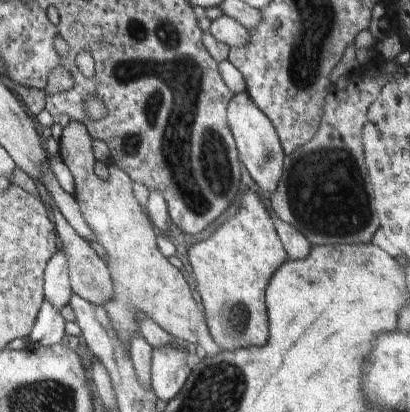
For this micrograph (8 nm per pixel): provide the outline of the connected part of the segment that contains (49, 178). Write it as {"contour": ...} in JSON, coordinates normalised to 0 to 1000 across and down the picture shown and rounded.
{"contour":[[[120,398],[105,408],[105,451],[110,451],[110,461],[120,466],[120,476],[124,476],[129,495],[134,495],[134,505],[139,505],[139,510],[149,515],[149,524],[163,534],[163,544],[168,544],[202,583],[212,583],[212,592],[217,592],[217,587],[237,587],[227,558],[212,549],[212,539],[207,539],[202,524],[198,524],[193,495],[183,490],[183,481],[178,481],[173,471],[159,471],[159,466],[144,456],[134,427],[129,427],[124,413],[120,413]]]}

